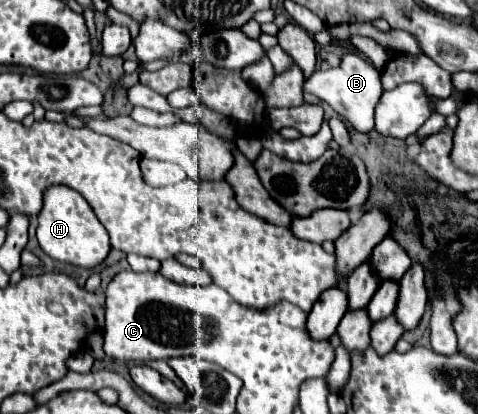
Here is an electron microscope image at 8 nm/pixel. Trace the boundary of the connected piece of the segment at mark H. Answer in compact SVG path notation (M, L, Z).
M56 184L48 186L44 190L44 206L38 214L38 242L40 248L62 262L82 266L82 268L94 268L100 264L108 252L110 252L110 240L106 228L100 224L96 214L92 212L90 204L80 198L80 194L68 186Z

